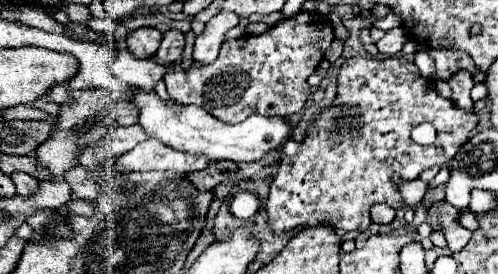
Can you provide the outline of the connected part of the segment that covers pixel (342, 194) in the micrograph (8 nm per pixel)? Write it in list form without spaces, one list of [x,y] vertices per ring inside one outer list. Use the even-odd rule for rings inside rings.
[[[350,58],[340,66],[338,92],[332,106],[324,108],[316,116],[310,130],[306,132],[298,154],[282,156],[280,160],[280,168],[272,180],[270,196],[266,202],[270,226],[274,226],[274,230],[278,232],[286,232],[300,224],[316,226],[322,222],[330,222],[342,232],[364,232],[370,226],[368,210],[372,208],[372,204],[384,202],[394,210],[404,208],[398,184],[420,178],[420,174],[434,164],[446,164],[458,152],[458,148],[468,142],[478,122],[480,120],[472,110],[464,110],[452,100],[442,98],[436,92],[436,80],[424,78],[414,62],[408,62],[406,58]],[[420,122],[430,122],[436,128],[438,138],[432,146],[420,146],[412,142],[410,132]]]

